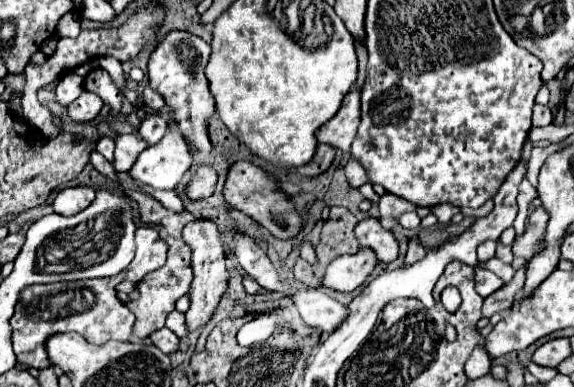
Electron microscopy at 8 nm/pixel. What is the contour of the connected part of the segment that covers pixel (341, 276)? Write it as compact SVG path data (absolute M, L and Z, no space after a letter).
M359 249L355 255L341 255L331 261L323 287L335 291L355 291L377 267L377 255L371 249Z

